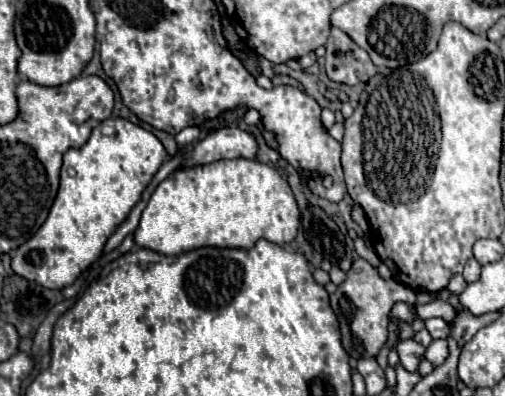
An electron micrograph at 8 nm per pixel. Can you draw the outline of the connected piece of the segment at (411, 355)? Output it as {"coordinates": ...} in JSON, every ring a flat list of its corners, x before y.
{"coordinates":[[400,339,396,345,396,351,400,355,400,365,410,371,416,373,418,371,418,363,424,357,424,347,420,343,416,343,414,339]]}

